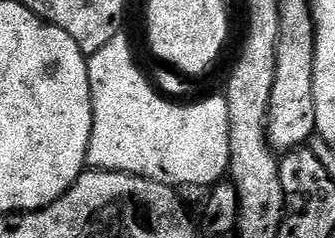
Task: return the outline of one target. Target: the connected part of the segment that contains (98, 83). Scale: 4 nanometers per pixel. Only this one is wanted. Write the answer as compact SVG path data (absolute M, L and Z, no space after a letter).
M120 34L90 53L87 69L93 106L93 130L86 167L100 172L128 172L162 184L203 188L228 175L229 106L226 95L196 104L174 104L151 89L135 65L131 44Z

